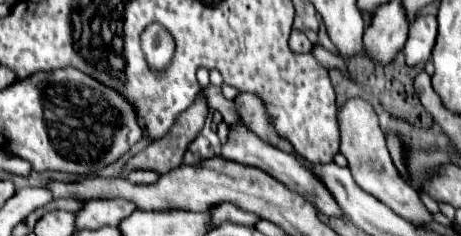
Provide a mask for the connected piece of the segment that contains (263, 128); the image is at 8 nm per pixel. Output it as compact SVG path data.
M240 93L234 99L238 117L242 119L242 123L246 123L246 127L256 133L262 141L290 153L296 155L294 149L290 149L290 143L286 143L282 139L282 135L278 135L278 131L274 131L274 127L270 127L270 119L266 119L266 107L262 107L262 99L258 99L258 95L250 95L250 93Z

